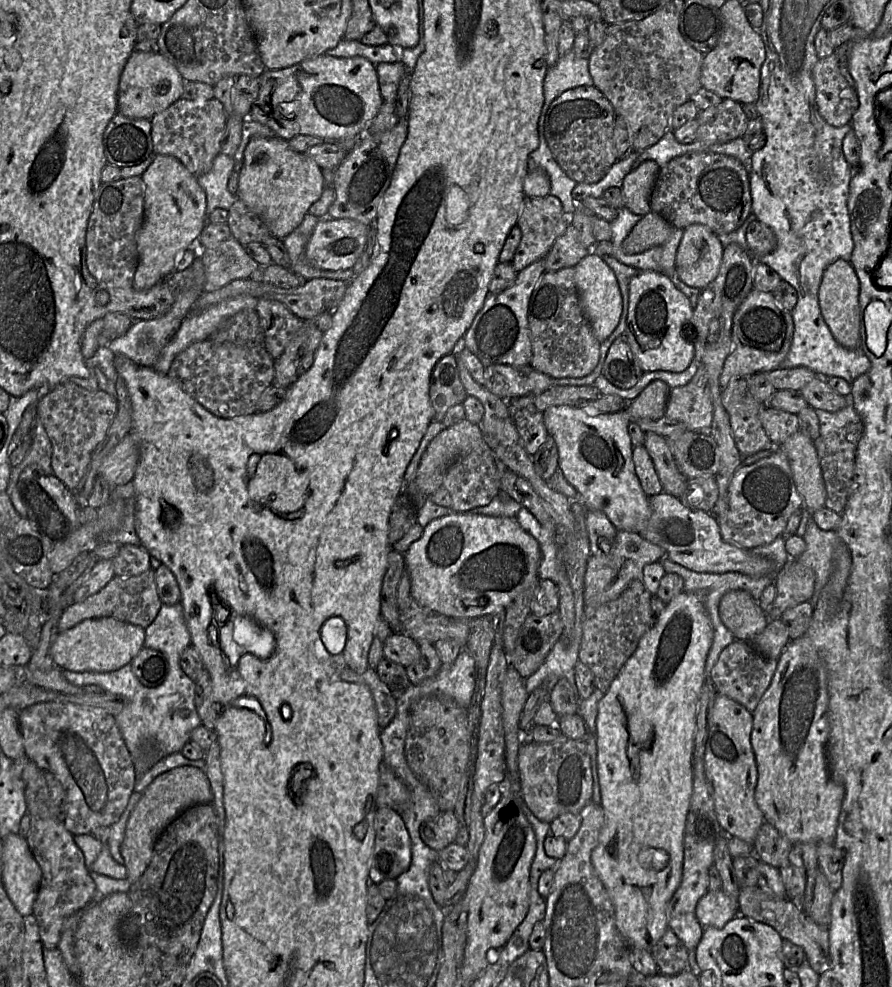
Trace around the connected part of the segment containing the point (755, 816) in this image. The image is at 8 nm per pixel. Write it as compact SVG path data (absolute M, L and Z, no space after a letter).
M717 694L708 716L704 754L706 777L714 791L715 814L725 835L754 845L764 815L755 801L758 771L751 746L752 728L752 713L738 702Z

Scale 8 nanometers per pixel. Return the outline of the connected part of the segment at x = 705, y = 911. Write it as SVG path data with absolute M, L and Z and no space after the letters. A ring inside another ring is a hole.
M723 889L709 890L696 907L696 917L704 928L722 928L738 915L738 901L730 898Z

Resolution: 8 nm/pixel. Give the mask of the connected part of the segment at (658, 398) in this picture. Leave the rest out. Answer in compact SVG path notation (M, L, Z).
M652 381L625 410L617 413L588 412L566 405L543 411L544 424L557 444L559 468L565 478L578 491L586 509L603 512L618 531L640 533L652 514L649 497L635 472L628 426L631 421L663 417L670 390L664 381Z

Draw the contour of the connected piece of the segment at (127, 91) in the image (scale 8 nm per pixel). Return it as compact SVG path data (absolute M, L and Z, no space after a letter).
M133 51L120 76L118 113L134 119L151 119L182 98L184 79L177 68L161 53Z

